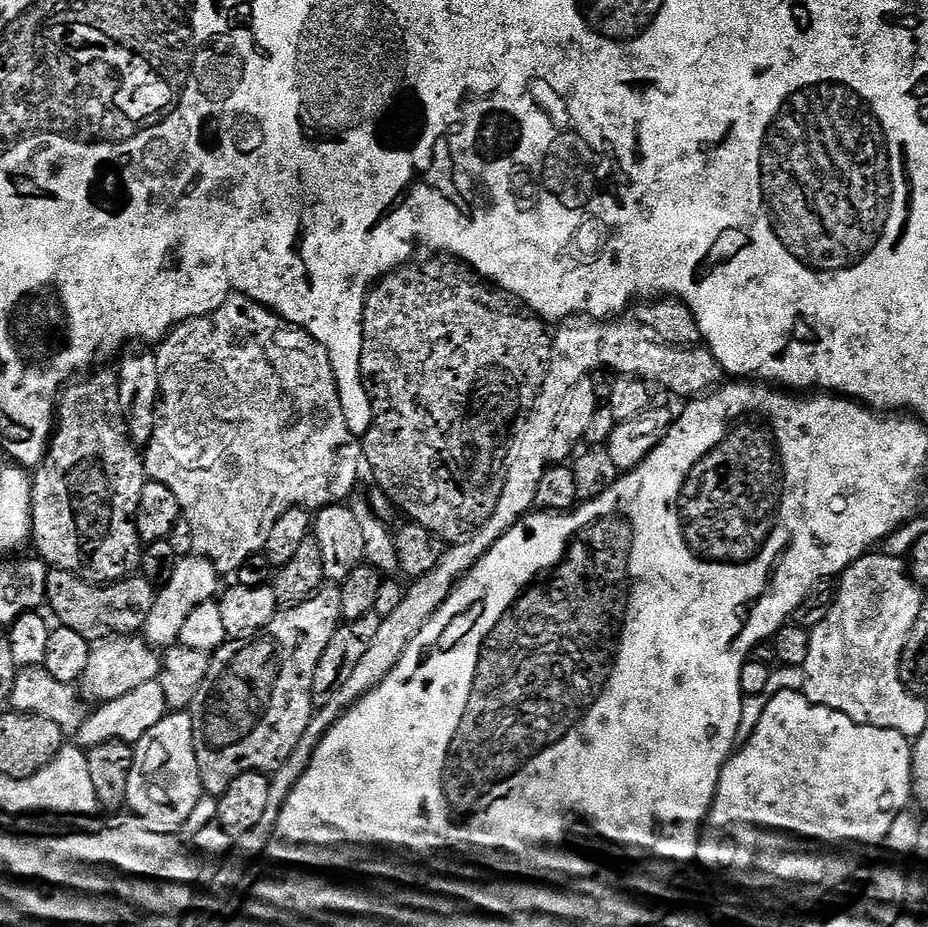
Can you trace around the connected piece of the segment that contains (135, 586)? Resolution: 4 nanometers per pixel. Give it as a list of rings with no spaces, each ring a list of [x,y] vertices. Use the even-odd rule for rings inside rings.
[[[72,572],[48,573],[47,603],[56,608],[65,608],[68,612],[77,612],[80,616],[93,616],[100,624],[109,624],[112,628],[136,628],[140,619],[147,617],[156,600],[157,589],[152,588],[153,581],[143,574],[128,576],[125,580],[116,580],[113,584],[87,584],[79,580]]]

